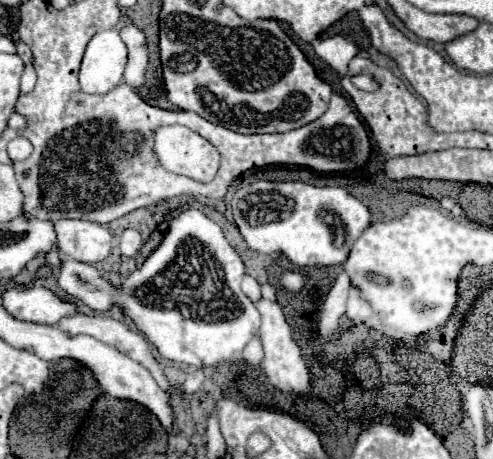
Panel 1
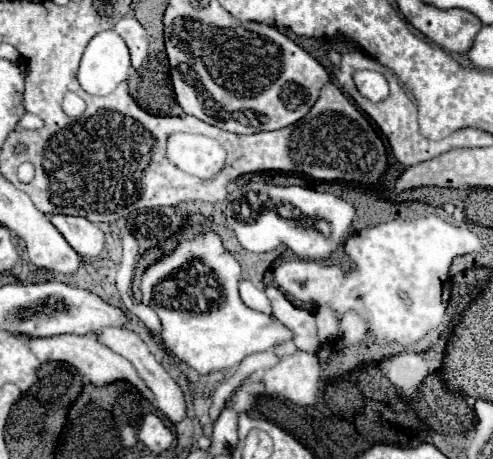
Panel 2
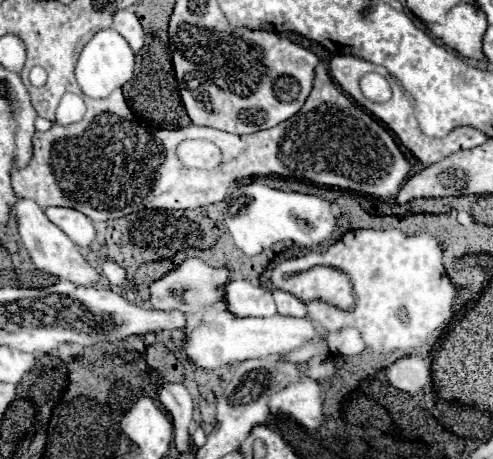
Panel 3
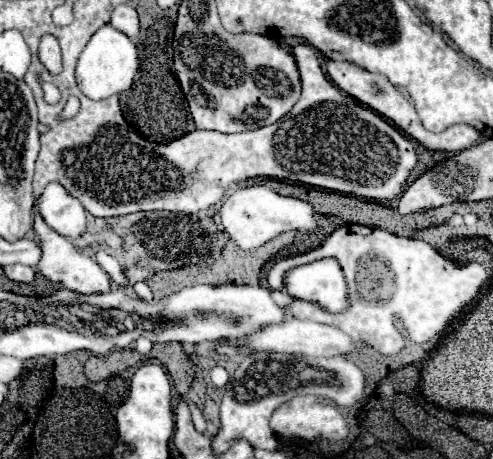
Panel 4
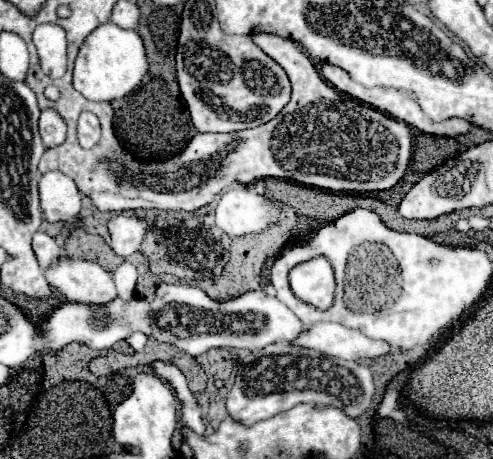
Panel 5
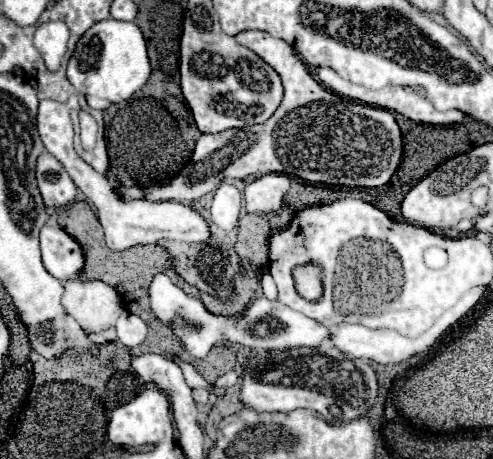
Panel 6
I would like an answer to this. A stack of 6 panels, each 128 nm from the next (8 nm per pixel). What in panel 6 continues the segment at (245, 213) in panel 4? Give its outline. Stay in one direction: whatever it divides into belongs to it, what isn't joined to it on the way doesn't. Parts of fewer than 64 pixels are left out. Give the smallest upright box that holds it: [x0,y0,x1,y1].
[210,184,242,230]

